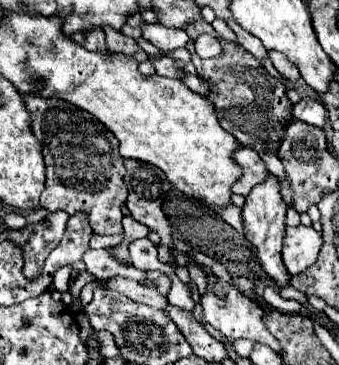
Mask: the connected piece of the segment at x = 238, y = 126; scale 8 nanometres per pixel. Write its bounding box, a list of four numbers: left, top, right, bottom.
[186,16,292,154]

